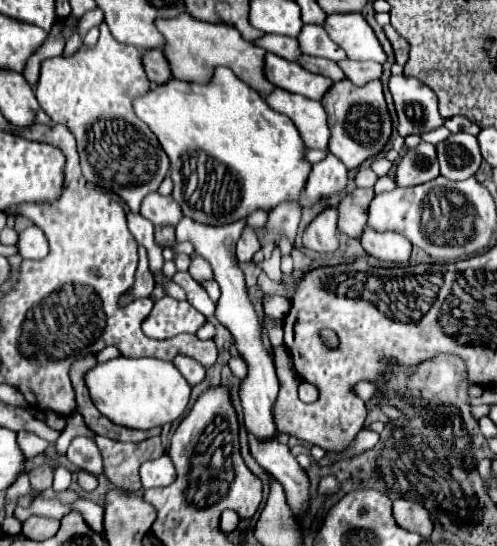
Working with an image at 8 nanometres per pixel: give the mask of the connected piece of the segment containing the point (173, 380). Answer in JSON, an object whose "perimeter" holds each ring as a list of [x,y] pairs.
{"perimeter":[[[119,356],[105,364],[97,364],[85,376],[93,404],[111,422],[135,430],[149,430],[179,420],[189,404],[191,386],[173,362],[159,358],[125,358]]]}

